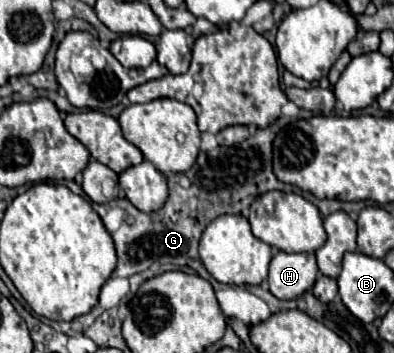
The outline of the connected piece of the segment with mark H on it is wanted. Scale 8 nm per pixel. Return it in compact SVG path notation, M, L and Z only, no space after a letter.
M277 251L269 265L269 291L277 299L297 299L313 287L317 277L315 253Z

